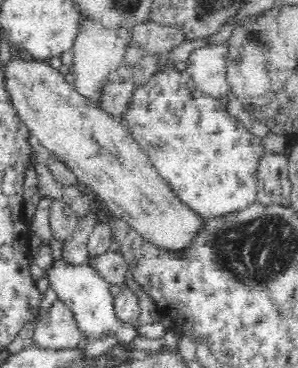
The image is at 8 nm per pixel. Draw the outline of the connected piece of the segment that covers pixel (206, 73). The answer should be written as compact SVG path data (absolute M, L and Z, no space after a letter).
M227 44L195 49L186 62L186 73L202 94L207 93L211 98L221 97L221 95L228 97L230 87L227 87L227 79L225 79L225 70L228 65Z

